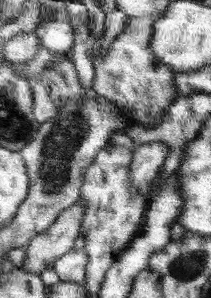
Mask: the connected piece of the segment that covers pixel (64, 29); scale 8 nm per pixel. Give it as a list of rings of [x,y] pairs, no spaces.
[[[63,20],[45,21],[39,23],[35,32],[39,37],[39,44],[51,52],[68,52],[72,50],[75,34],[73,26]]]

